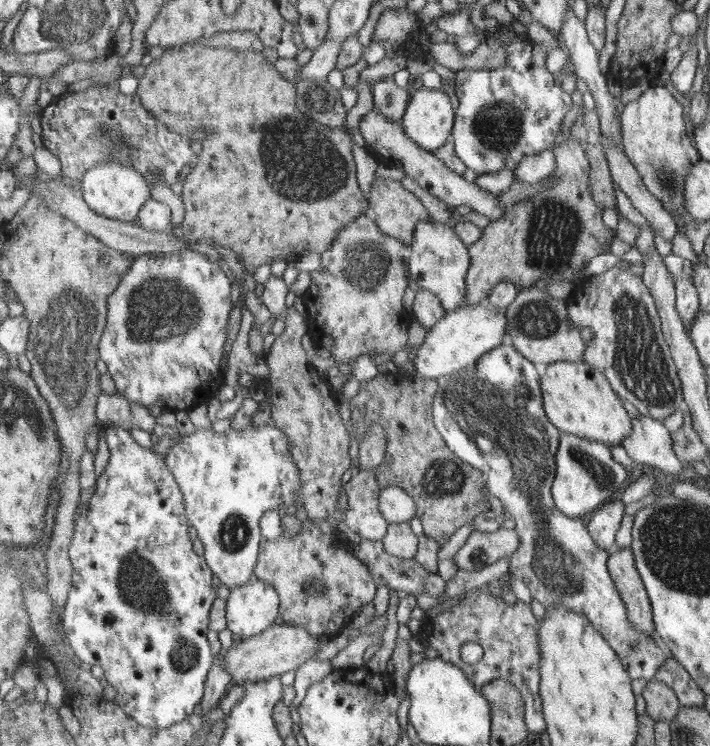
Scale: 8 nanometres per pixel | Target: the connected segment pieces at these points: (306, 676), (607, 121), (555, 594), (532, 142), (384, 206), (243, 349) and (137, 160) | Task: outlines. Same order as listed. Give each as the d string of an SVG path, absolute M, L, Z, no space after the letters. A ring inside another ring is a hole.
M311 660L301 665L301 668L296 672L296 680L293 684L296 688L295 700L289 706L290 711L295 707L300 707L306 700L309 689L315 683L327 679L331 673L335 673L336 671L333 662L329 661L319 662L319 660Z
M570 8L568 16L566 16L566 24L563 25L562 36L560 37L560 42L562 47L568 53L569 59L574 65L574 70L576 76L584 79L587 88L590 89L592 96L595 100L595 107L598 108L601 117L601 130L602 134L607 138L614 138L614 140L621 140L623 147L627 147L624 140L624 128L622 126L623 116L617 116L616 97L609 92L609 86L607 86L607 78L599 66L599 51L595 48L595 45L591 42L590 36L588 35L588 30L586 23L579 20L579 17L574 13L574 9Z
M503 341L501 346L479 358L475 366L441 378L434 400L434 422L458 457L485 474L488 489L500 498L514 519L521 544L512 556L510 572L530 589L531 597L543 604L547 613L555 607L566 606L572 611L587 615L595 630L619 654L631 679L644 679L647 682L655 680L659 669L667 663L667 654L655 638L635 630L632 625L630 612L609 570L607 560L611 550L599 546L591 536L588 525L585 526L579 517L567 516L554 501L552 488L558 473L556 456L562 432L550 421L544 409L537 370L535 363L515 348L513 341ZM491 424L501 426L501 436L491 436Z
M528 35L511 37L506 46L505 66L491 71L462 70L456 73L455 92L459 102L451 139L455 143L457 156L476 174L499 173L506 169L515 171L523 159L551 149L561 136L564 120L572 109L571 95L561 88L556 74L547 68L549 50L549 46L535 42Z
M375 178L371 184L370 206L379 229L402 240L407 247L412 246L417 225L431 220L423 202L399 181Z
M244 298L240 301L240 323L234 341L231 343L228 355L229 369L225 375L224 382L235 386L240 380L240 373L248 372L258 380L264 380L271 376L268 362L264 357L255 356L253 350L249 348L249 332L251 332L251 312L244 305Z
M117 84L87 88L78 93L66 93L54 99L41 115L43 146L62 162L61 174L69 180L83 182L87 172L103 162L121 162L129 168L135 168L145 176L149 186L153 188L157 182L165 182L167 186L177 180L179 172L185 166L193 166L195 152L191 148L190 134L176 133L161 119L158 119L144 104L137 92L125 95L119 92Z

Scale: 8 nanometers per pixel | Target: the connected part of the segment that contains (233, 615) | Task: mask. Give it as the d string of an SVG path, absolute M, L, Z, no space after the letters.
M254 576L247 584L229 590L227 599L228 629L242 639L263 635L267 628L275 625L275 620L280 615L282 598L279 591L275 586L259 580L257 576Z

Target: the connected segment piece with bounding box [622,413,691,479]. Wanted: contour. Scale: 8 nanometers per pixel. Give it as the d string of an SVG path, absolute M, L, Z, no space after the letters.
M641 413L632 419L633 434L622 443L629 456L639 464L658 468L676 479L691 478L687 466L675 452L671 432L665 423Z

